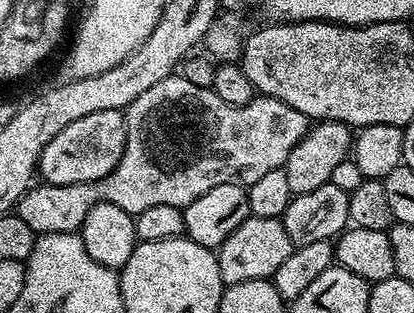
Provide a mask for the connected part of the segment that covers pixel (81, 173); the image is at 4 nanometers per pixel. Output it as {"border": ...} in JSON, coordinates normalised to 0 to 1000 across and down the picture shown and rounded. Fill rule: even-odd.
{"border":[[[249,348],[249,361],[210,361],[210,374],[171,387],[162,412],[123,438],[99,492],[97,569],[114,585],[229,585],[287,527],[300,473],[302,371],[295,358]]]}

